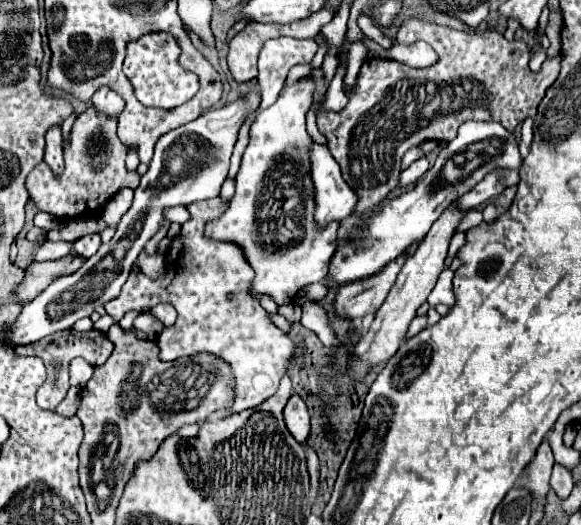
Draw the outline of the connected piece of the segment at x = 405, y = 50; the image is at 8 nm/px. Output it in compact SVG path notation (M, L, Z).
M364 38L362 40L368 48L368 56L382 56L382 58L392 58L392 60L398 60L398 62L404 62L412 68L428 68L428 66L434 66L438 62L438 54L432 50L432 46L428 46L426 42L414 42L410 46L400 46L400 44L394 44L390 50L384 50L380 48L376 42Z

